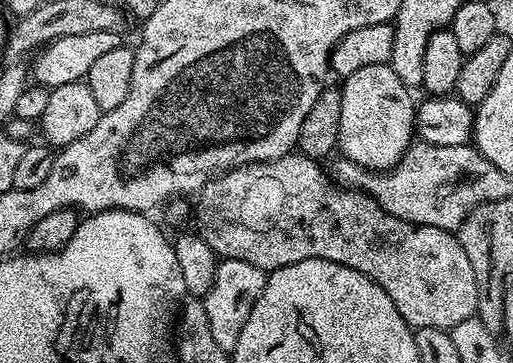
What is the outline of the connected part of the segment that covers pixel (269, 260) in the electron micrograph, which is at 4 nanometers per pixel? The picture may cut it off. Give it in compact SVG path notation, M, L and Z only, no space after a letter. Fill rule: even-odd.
M291 154L268 162L245 164L239 168L232 169L231 172L225 172L223 176L214 177L213 180L210 180L202 187L201 192L197 193L198 205L195 206L194 204L192 208L193 219L198 219L198 225L196 225L198 235L204 238L204 242L208 242L208 246L212 246L214 255L222 260L252 262L252 266L260 266L267 274L274 272L278 268L288 266L292 262L304 262L308 258L320 258L328 262L336 262L340 266L348 266L352 270L360 270L360 274L372 278L372 282L376 282L376 286L380 286L384 290L384 294L388 294L388 298L392 298L392 303L396 306L396 310L400 310L400 318L404 318L404 322L408 322L413 329L445 328L449 330L456 326L456 322L464 322L468 317L477 313L478 307L476 306L474 295L466 294L466 296L461 296L458 292L450 292L451 233L440 230L436 226L420 226L412 222L404 222L400 218L388 214L365 192L353 188L344 188L333 183L331 177L327 175L322 167L323 165L317 160L310 160L307 156L301 154Z

